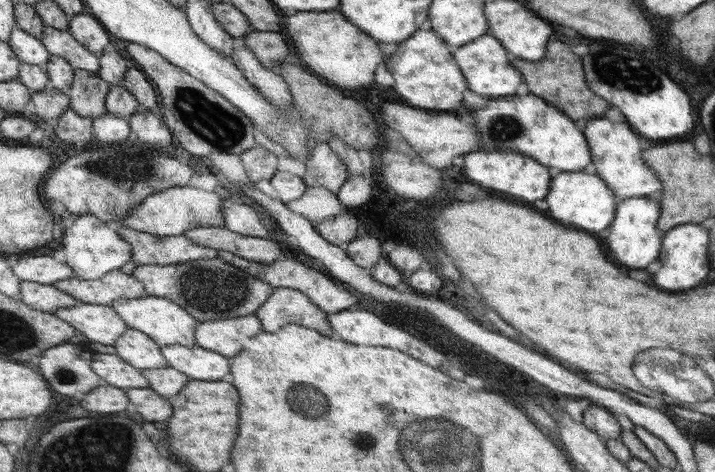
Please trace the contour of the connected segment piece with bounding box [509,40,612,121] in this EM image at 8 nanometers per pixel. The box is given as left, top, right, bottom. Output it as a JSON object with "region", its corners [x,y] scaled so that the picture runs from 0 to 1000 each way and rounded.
{"region":[[[771,85],[766,93],[766,108],[761,121],[750,131],[733,127],[712,114],[712,133],[724,146],[733,161],[738,191],[747,203],[758,206],[758,212],[766,214],[768,220],[783,227],[786,237],[803,256],[814,250],[835,250],[845,242],[856,227],[850,212],[836,203],[834,195],[824,184],[818,163],[818,146],[811,131],[813,119],[797,110],[792,97],[792,85]]]}

